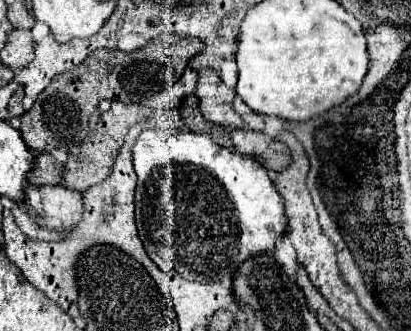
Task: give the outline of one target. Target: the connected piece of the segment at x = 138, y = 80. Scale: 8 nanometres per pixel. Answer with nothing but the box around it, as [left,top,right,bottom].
[21,34,203,152]

